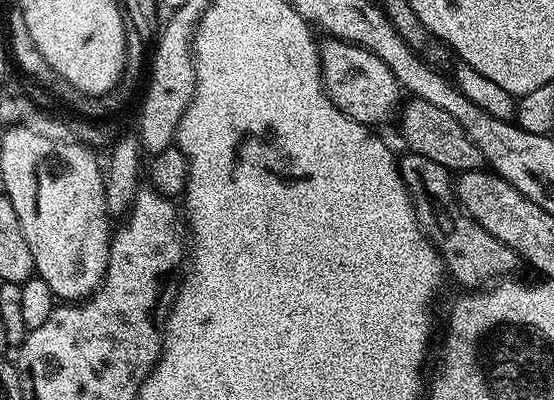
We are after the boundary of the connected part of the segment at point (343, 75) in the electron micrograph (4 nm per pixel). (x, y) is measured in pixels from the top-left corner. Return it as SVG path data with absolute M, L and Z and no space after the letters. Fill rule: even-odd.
M326 38L321 41L318 56L322 59L322 84L328 98L348 118L367 126L382 124L400 108L398 79L376 54L364 50L347 40Z

